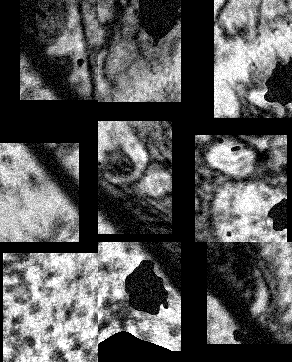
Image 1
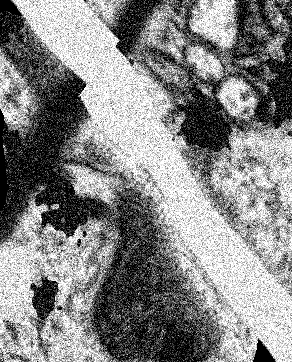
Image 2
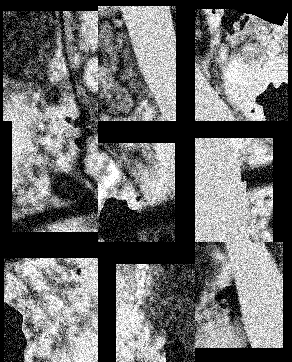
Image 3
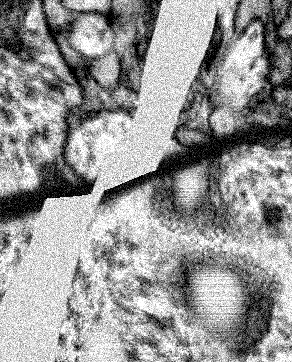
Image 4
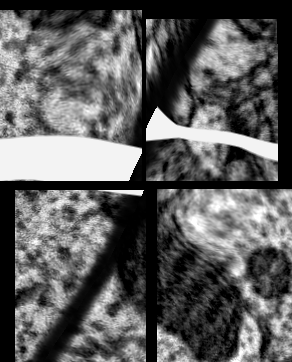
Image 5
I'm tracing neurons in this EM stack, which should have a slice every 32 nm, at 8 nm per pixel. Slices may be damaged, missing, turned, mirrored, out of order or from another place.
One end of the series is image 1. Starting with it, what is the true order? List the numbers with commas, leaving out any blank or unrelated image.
1, 2, 3, 4, 5

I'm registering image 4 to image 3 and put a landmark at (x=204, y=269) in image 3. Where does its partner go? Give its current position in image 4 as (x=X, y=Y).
(x=274, y=295)

